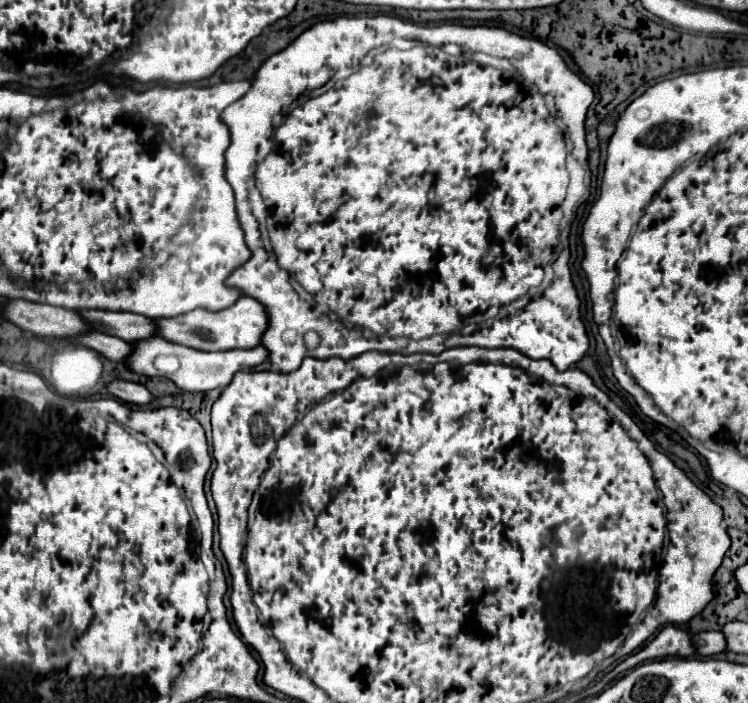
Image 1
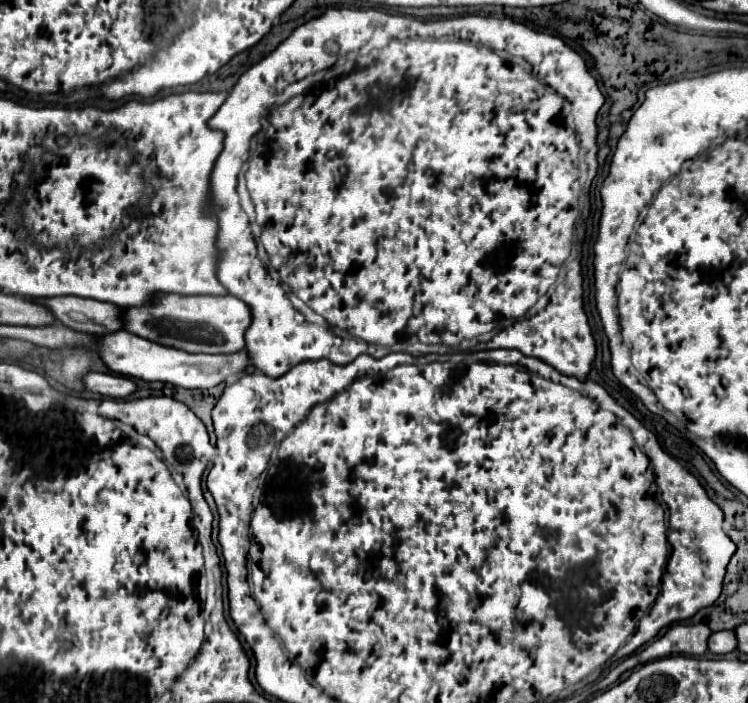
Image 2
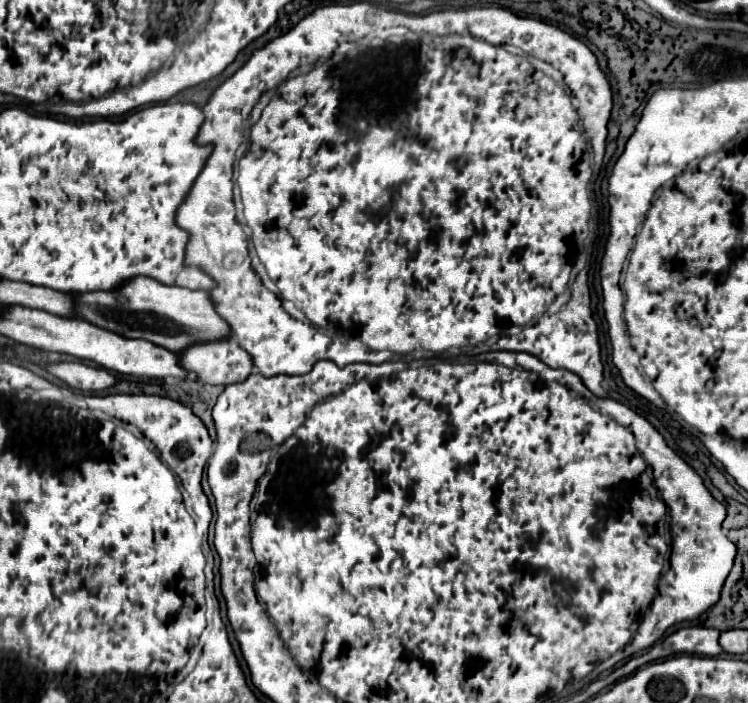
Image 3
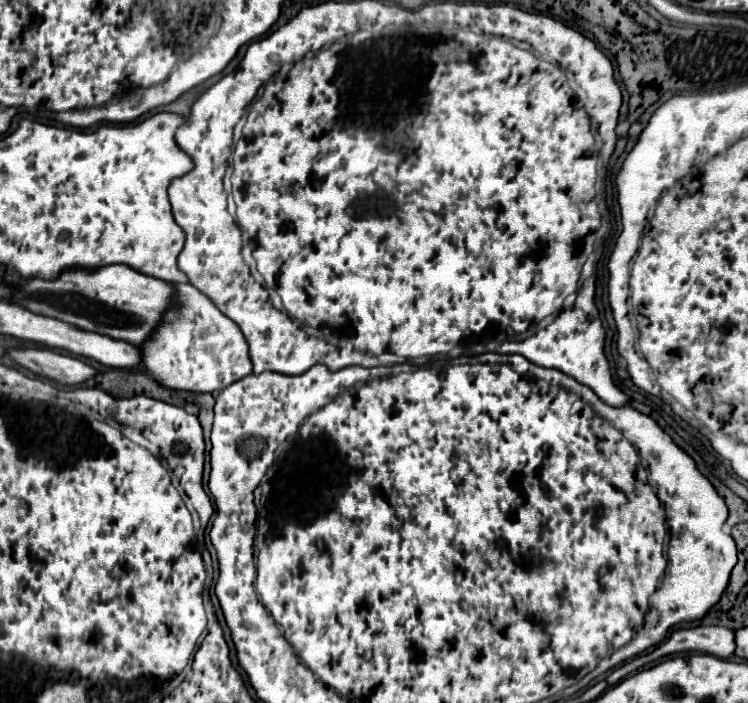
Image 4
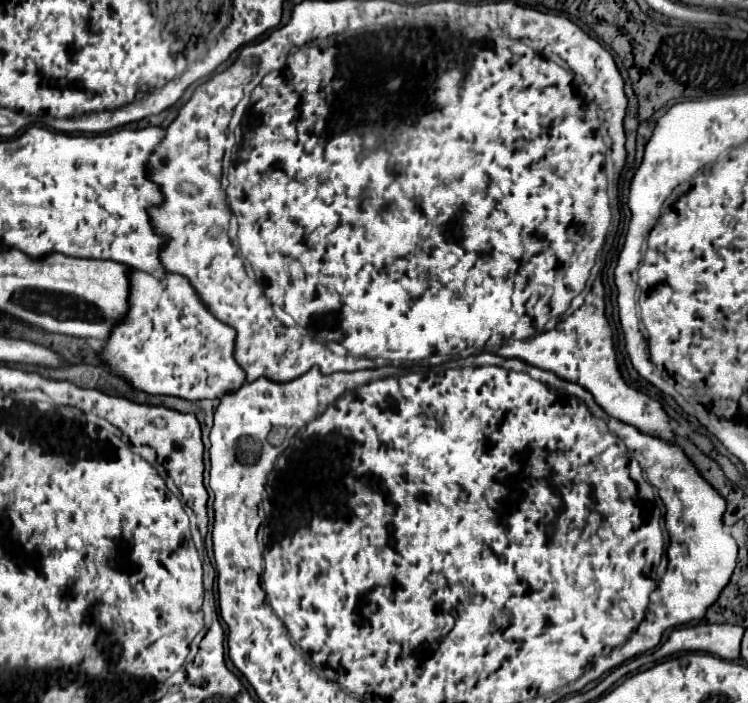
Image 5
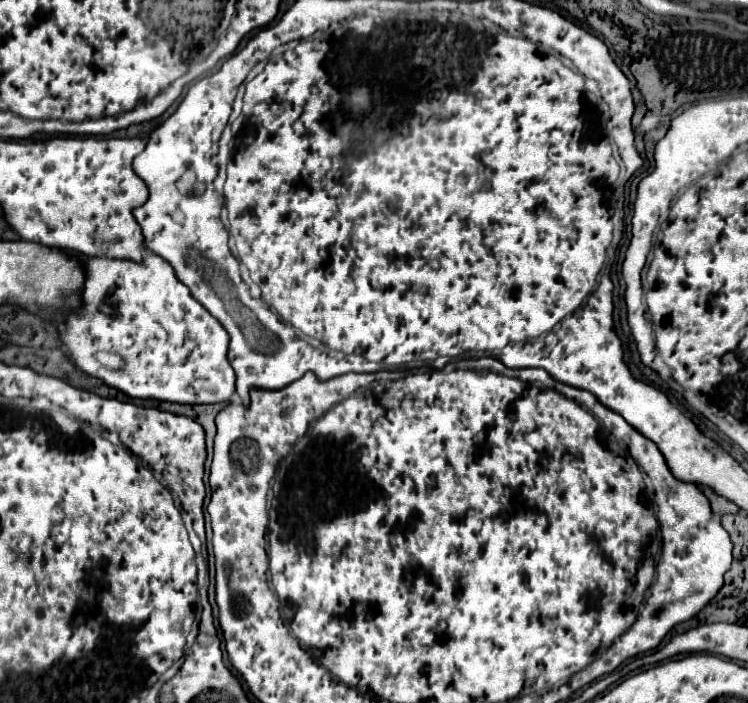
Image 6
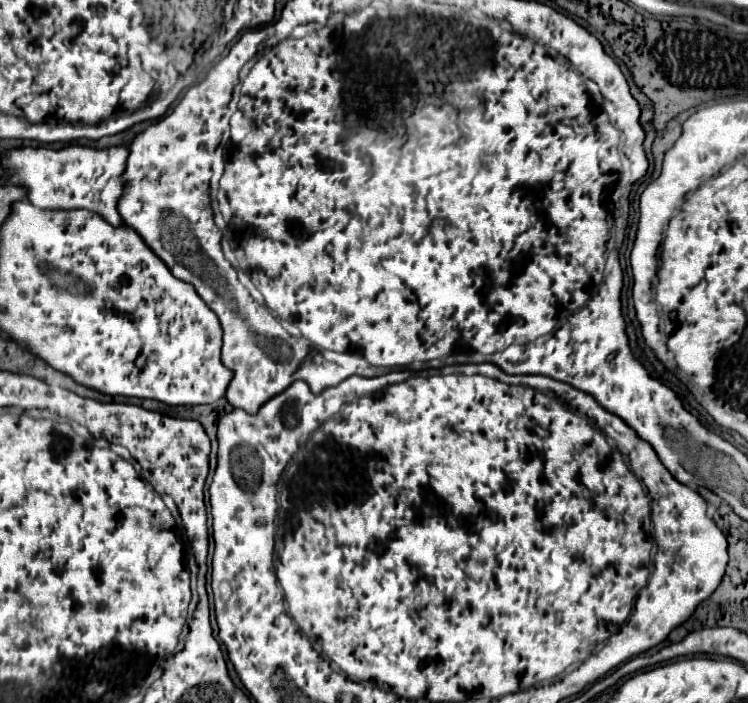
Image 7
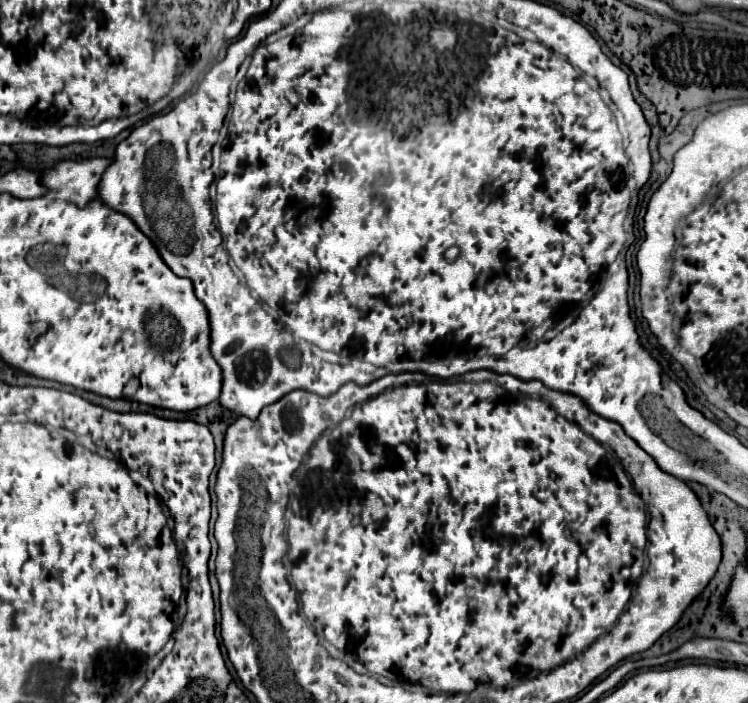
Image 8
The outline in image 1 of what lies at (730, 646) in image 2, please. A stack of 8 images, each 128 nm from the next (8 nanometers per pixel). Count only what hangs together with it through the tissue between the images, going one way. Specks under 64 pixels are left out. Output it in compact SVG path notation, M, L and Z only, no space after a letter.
M698 632L694 634L694 644L700 656L714 656L726 650L726 640L722 632Z

